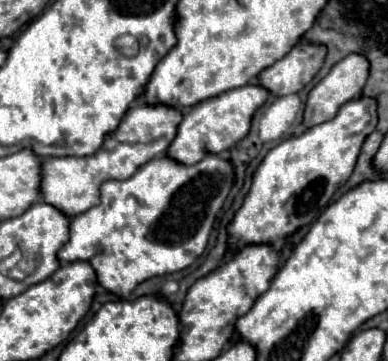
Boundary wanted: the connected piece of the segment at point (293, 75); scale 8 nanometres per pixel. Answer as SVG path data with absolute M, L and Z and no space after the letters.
M301 39L281 61L263 69L257 83L269 89L275 97L285 97L301 91L321 69L327 57L327 47Z

